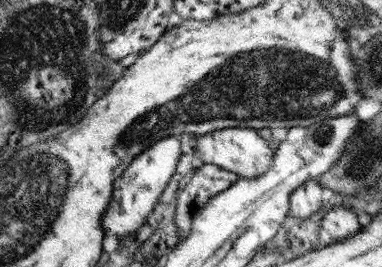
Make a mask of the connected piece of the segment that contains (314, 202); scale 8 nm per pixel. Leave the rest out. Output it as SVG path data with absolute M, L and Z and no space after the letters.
M312 178L306 180L299 185L294 192L291 193L289 202L291 217L305 219L314 216L322 207L322 185L319 179Z

